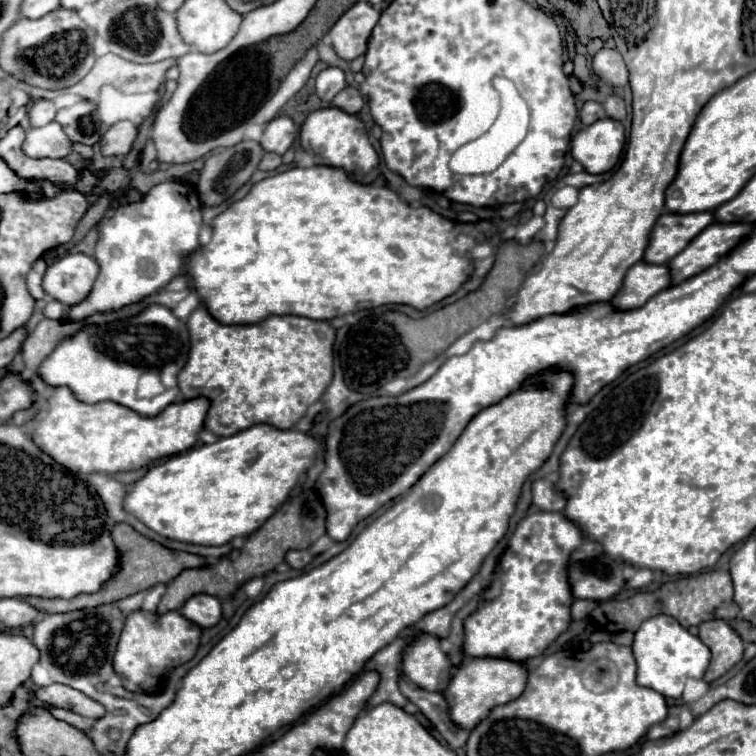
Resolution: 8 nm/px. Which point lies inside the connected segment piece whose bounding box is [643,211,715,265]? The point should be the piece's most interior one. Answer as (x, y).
(672, 232)

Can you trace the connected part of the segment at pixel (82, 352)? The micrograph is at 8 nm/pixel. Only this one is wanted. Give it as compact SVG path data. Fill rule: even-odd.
M151 305L127 321L117 321L107 327L85 327L75 337L63 341L41 363L39 375L47 385L67 385L83 403L115 401L145 417L153 417L179 397L177 375L187 363L187 353L189 331L185 321L177 319L173 311L163 305ZM147 371L155 371L159 375L161 383L165 385L165 393L159 393L153 399L139 399L137 383Z

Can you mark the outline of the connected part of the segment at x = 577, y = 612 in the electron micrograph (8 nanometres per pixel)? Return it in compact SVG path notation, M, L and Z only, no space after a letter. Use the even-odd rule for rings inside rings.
M575 599L573 601L573 605L571 605L571 615L573 615L573 619L577 621L577 619L581 619L583 615L589 615L595 607L597 607L599 603L597 601L587 601L587 599Z

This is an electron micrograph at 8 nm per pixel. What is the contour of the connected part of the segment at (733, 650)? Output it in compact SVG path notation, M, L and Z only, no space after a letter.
M721 619L701 623L699 639L711 649L711 663L703 675L703 681L707 683L725 675L743 657L741 637Z

